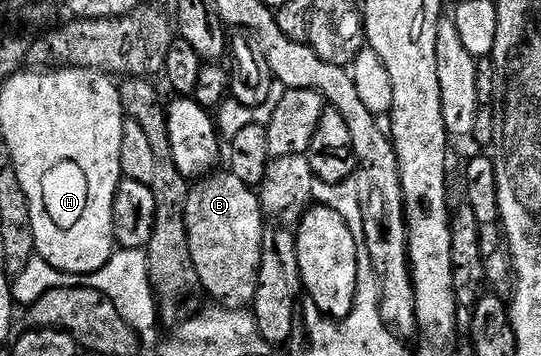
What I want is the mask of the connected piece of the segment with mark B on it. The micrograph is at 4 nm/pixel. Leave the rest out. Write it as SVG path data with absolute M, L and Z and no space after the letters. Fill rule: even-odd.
M211 173L190 188L185 205L189 253L196 267L198 286L215 298L218 306L229 311L250 308L255 302L265 214L259 196L247 188L248 180L238 174Z

